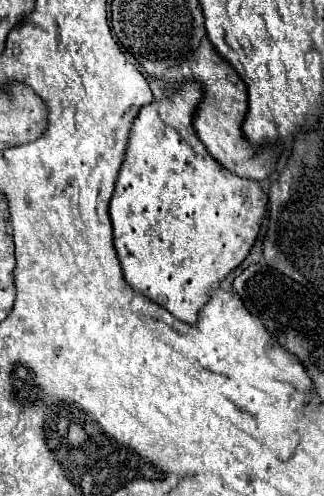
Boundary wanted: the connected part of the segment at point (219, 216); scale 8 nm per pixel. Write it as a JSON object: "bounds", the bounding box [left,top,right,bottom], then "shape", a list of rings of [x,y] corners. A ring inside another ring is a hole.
{"bounds":[109,82,267,324],"shape":[[[183,82],[181,88],[169,90],[163,100],[153,100],[139,110],[131,128],[131,148],[127,150],[127,160],[121,166],[109,204],[113,242],[125,282],[185,324],[195,324],[199,320],[199,312],[211,298],[211,292],[247,258],[257,242],[267,206],[267,196],[257,182],[235,176],[201,146],[193,130],[193,112],[199,100],[199,84]]]}

